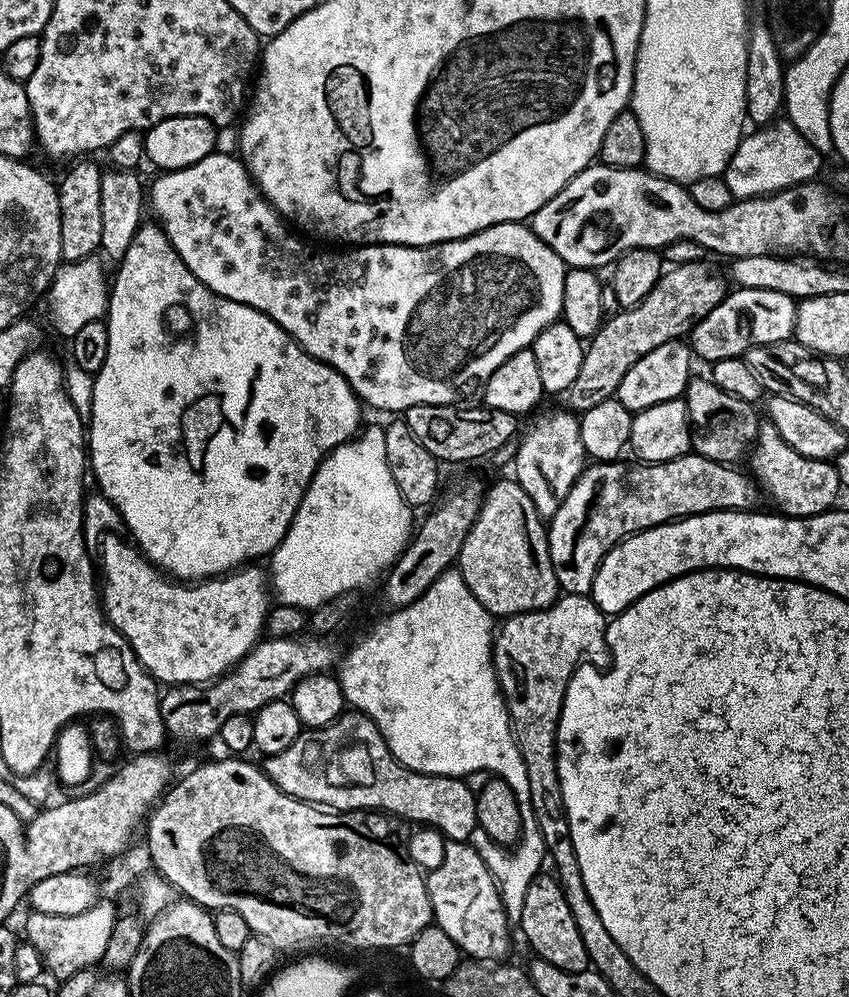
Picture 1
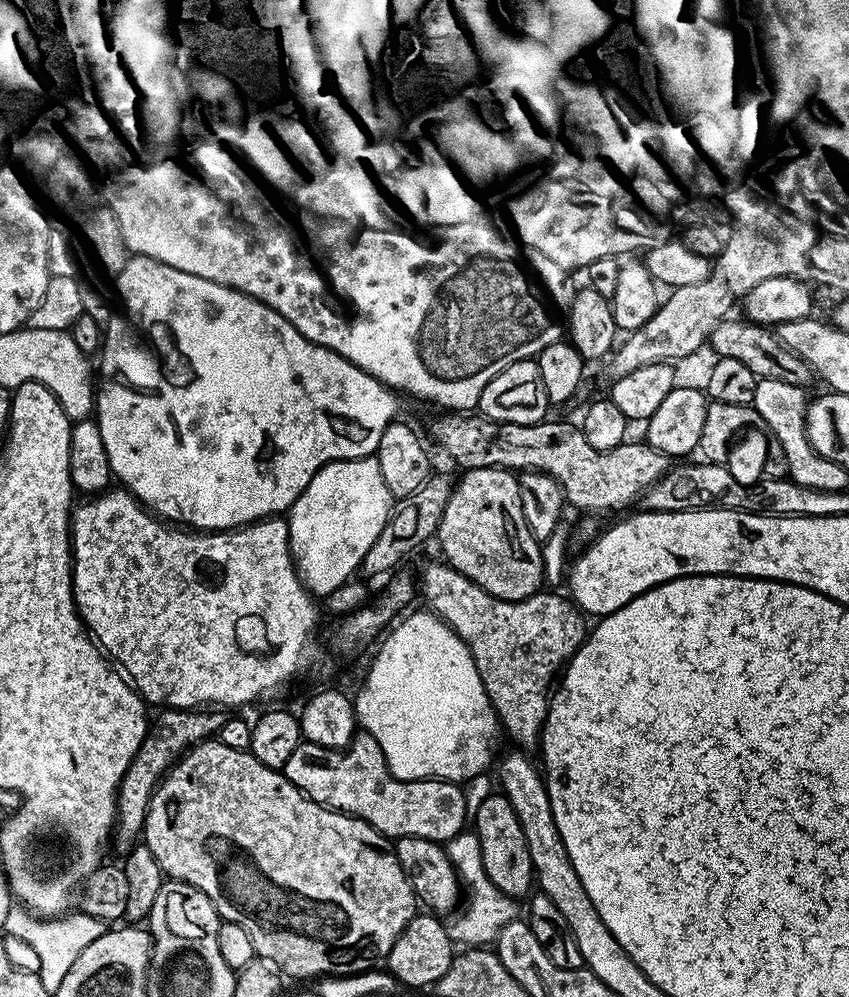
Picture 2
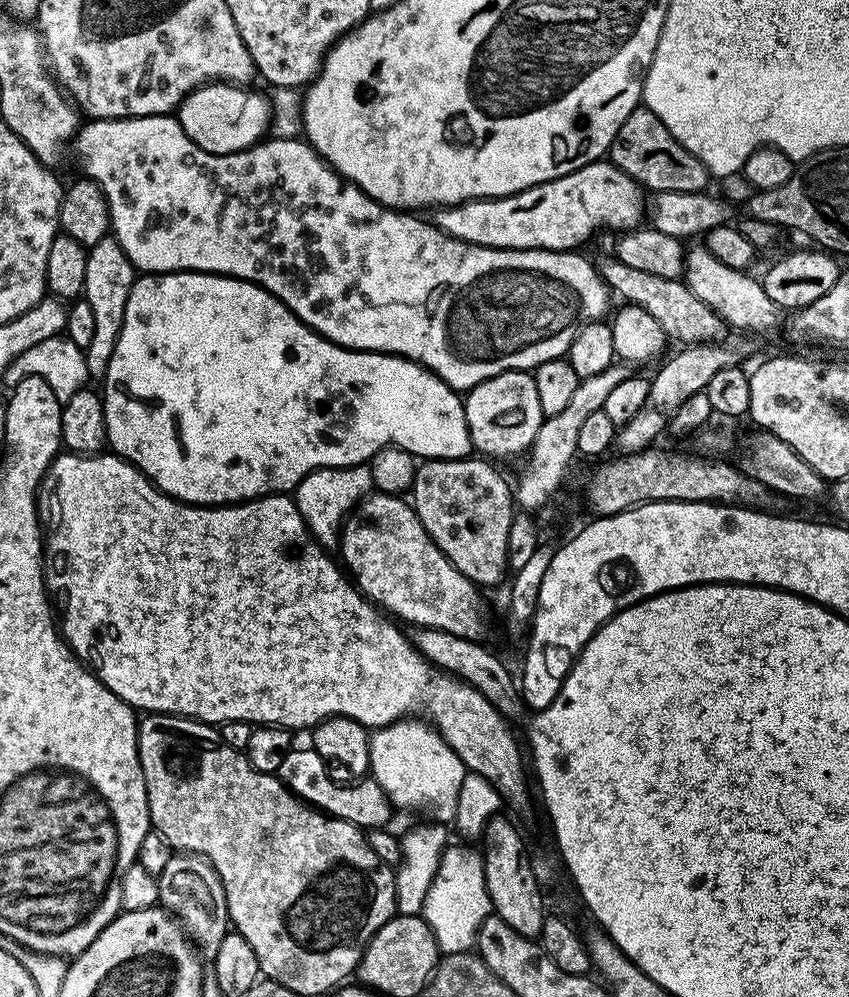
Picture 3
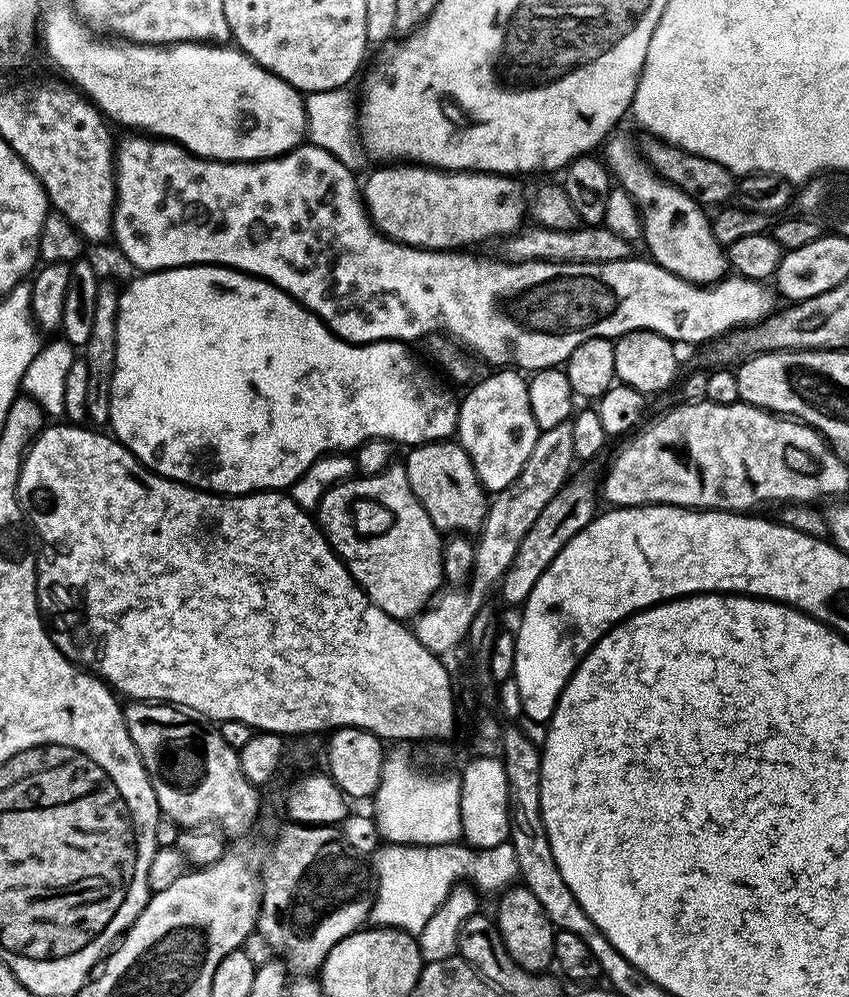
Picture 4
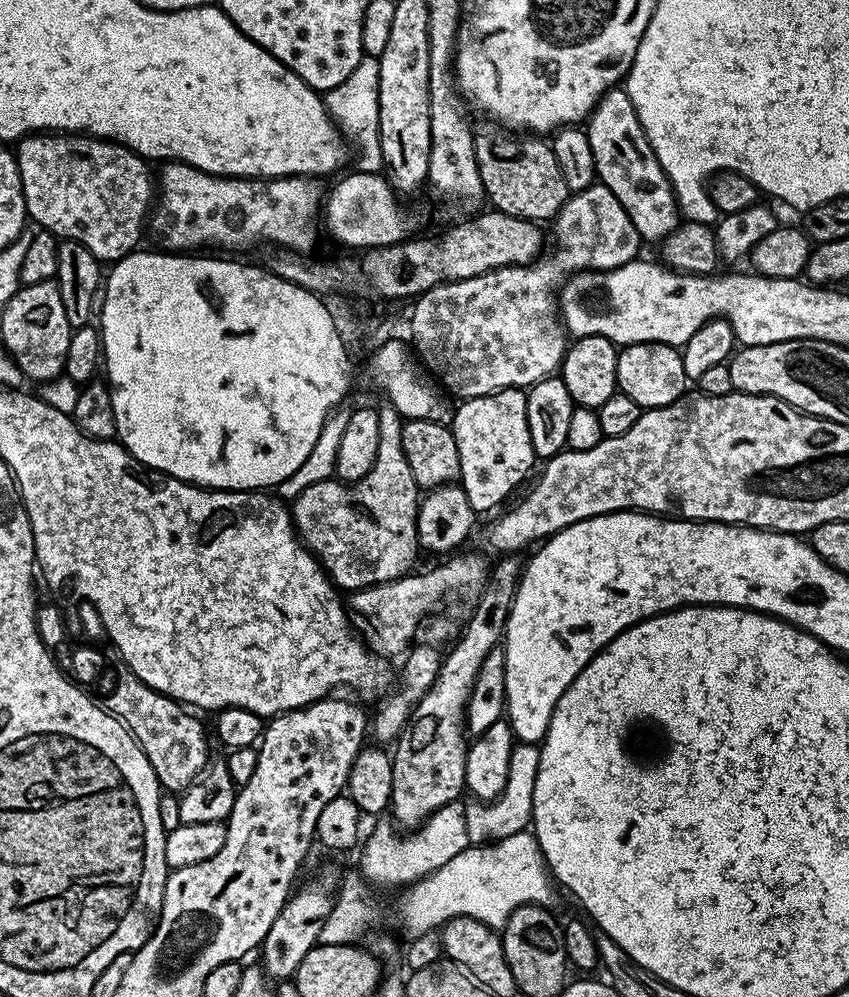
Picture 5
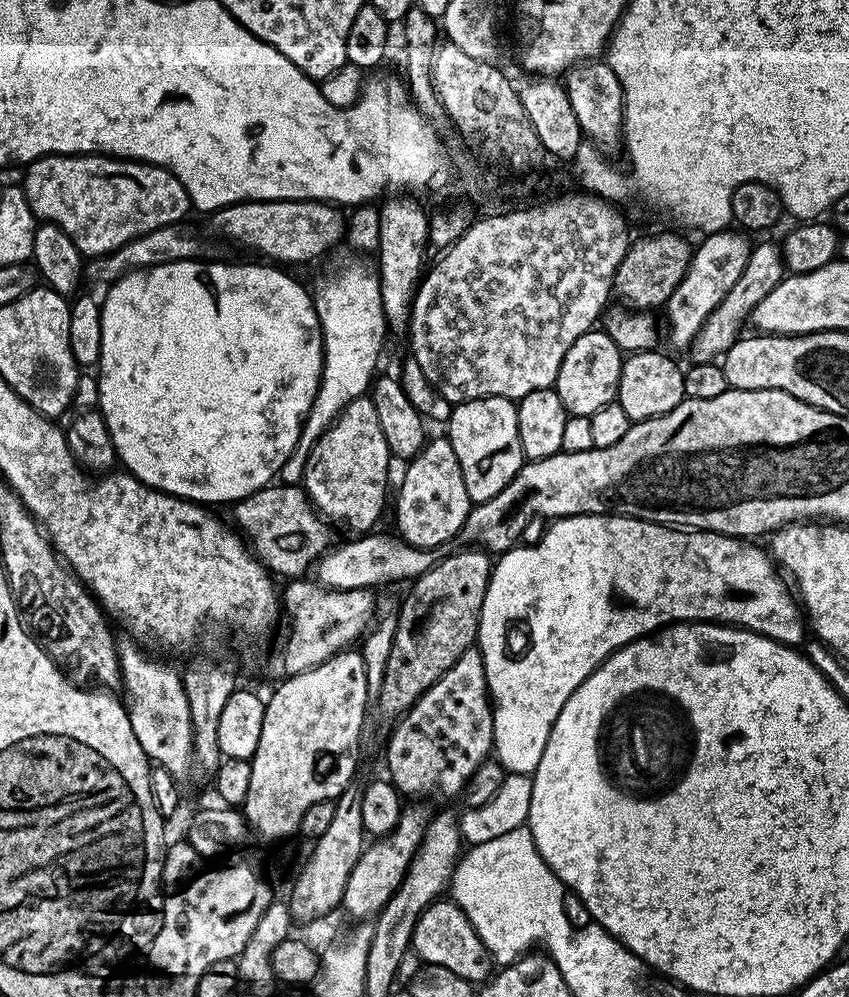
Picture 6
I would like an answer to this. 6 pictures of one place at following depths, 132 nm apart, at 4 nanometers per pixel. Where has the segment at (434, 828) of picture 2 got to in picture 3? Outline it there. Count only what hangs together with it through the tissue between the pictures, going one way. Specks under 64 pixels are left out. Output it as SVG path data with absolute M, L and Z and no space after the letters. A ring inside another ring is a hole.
M308 746L293 747L292 751L286 754L278 775L281 782L305 804L311 804L313 808L327 815L355 824L361 830L384 828L392 812L394 813L394 806L376 780L365 778L350 784L341 784L340 781L332 779L320 755Z

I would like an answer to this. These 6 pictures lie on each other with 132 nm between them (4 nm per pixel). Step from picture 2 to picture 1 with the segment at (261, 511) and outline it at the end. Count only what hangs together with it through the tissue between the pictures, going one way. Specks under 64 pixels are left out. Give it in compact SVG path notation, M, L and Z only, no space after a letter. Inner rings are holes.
M141 223L126 254L118 261L117 268L120 269L116 276L114 272L110 284L106 313L110 350L106 350L106 362L93 379L96 381L92 384L92 424L90 420L86 428L86 448L90 453L91 475L92 472L96 475L95 487L106 499L114 502L118 514L124 519L127 535L148 561L177 581L207 580L225 575L249 562L259 561L256 560L259 556L271 557L282 542L325 456L361 431L360 397L346 382L346 378L338 374L338 370L315 360L289 332L282 330L282 326L275 324L269 316L254 310L249 304L214 294L214 290L203 284L188 269L186 262L182 262L159 224Z

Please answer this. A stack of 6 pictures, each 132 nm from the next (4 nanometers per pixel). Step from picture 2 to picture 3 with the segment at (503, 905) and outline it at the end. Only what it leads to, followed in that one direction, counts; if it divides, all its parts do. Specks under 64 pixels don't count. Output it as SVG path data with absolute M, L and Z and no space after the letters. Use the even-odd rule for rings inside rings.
M454 842L445 848L420 911L434 930L435 940L443 955L469 951L475 945L476 932L492 912L485 886L483 855L472 849L475 847L471 845L460 844Z

